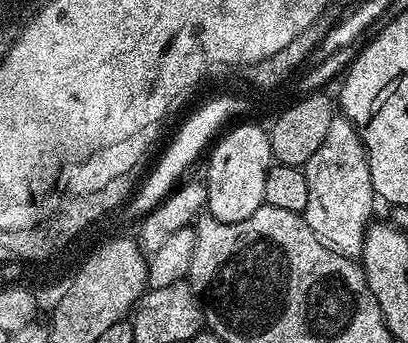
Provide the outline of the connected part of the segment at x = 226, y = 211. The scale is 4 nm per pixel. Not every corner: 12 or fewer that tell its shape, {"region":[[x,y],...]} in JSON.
{"region":[[242,124],[213,145],[206,210],[222,223],[266,203],[270,133]]}

